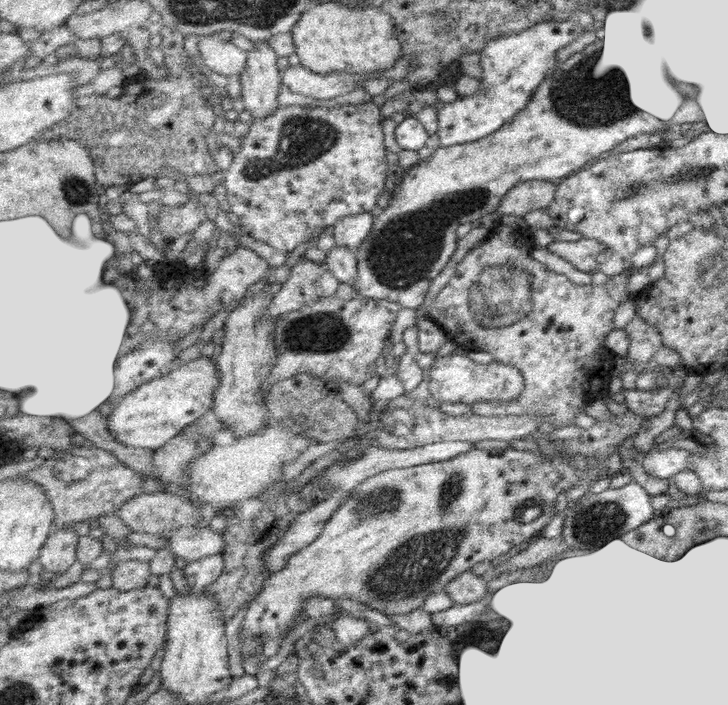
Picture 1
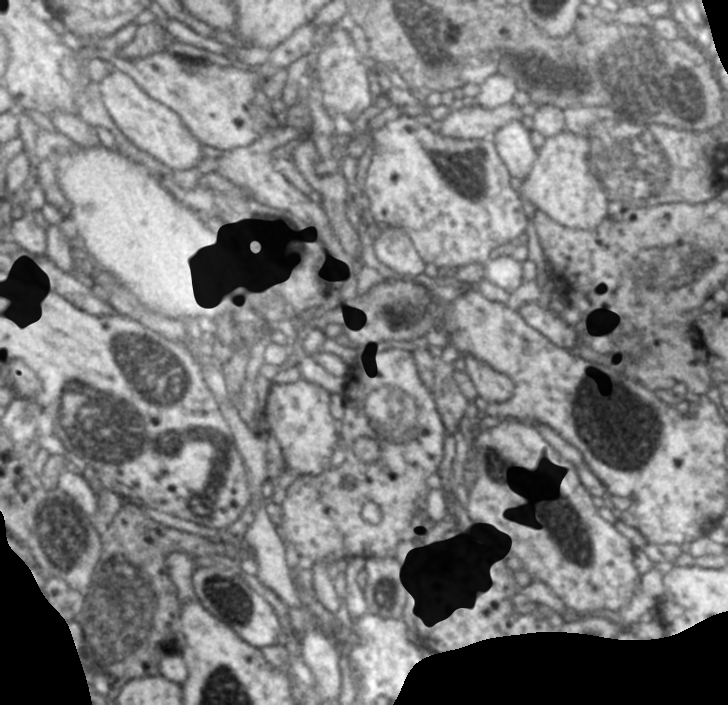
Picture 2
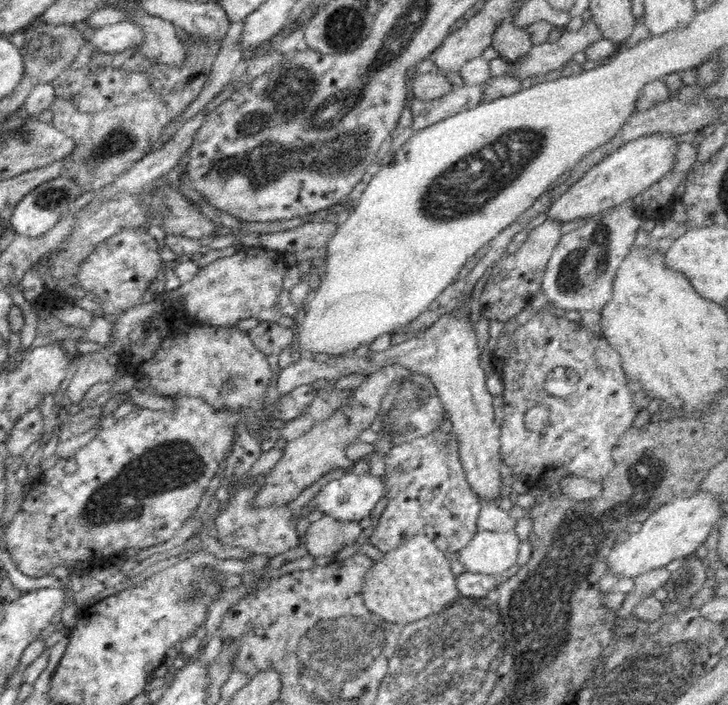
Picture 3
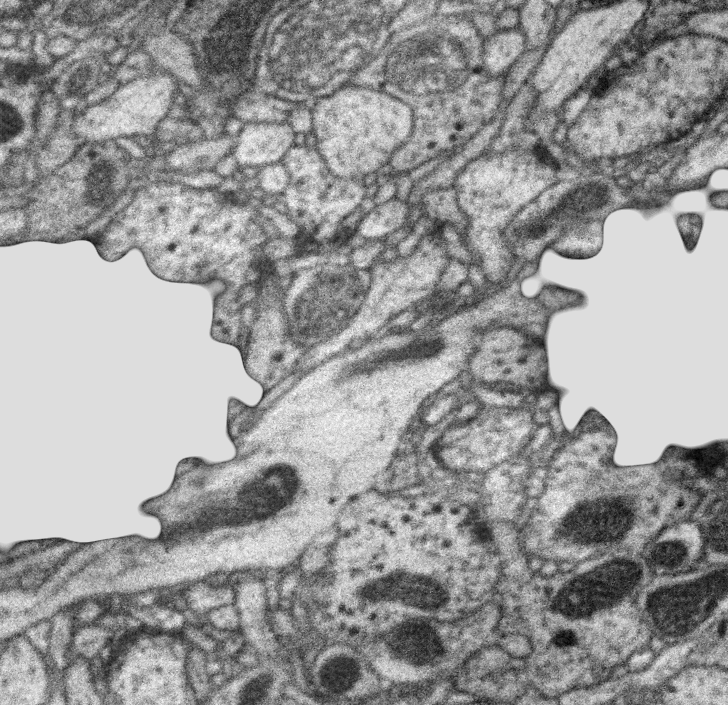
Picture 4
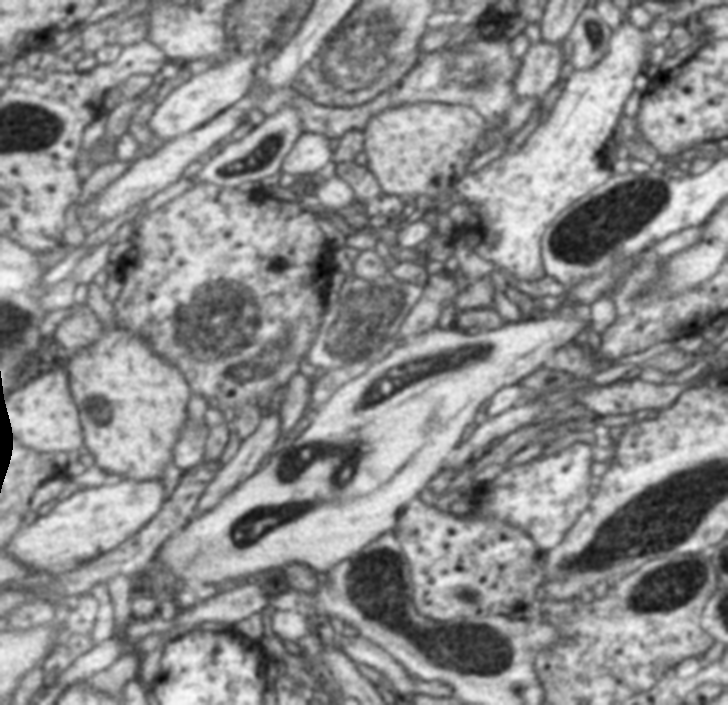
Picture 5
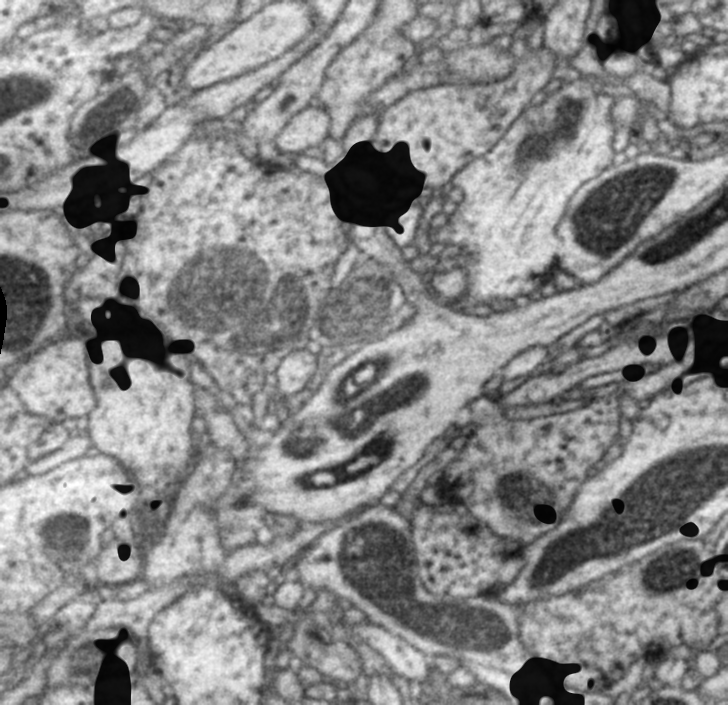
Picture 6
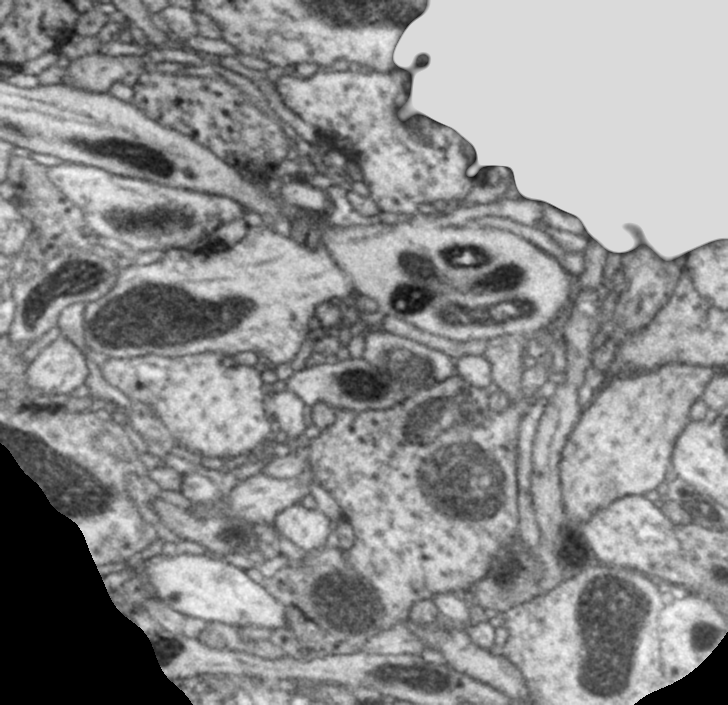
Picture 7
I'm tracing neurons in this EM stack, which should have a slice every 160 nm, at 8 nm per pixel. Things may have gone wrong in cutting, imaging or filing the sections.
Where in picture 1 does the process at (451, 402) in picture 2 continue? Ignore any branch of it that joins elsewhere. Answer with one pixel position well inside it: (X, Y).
(582, 255)

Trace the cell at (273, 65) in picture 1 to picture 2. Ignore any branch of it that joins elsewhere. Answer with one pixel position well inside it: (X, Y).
(470, 123)

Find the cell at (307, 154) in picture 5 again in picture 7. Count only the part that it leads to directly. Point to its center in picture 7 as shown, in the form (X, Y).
(309, 528)

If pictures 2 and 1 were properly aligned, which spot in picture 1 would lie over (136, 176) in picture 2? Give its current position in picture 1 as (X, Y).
(188, 449)

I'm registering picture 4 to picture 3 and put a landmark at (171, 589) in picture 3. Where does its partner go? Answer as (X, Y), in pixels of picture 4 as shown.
(589, 146)

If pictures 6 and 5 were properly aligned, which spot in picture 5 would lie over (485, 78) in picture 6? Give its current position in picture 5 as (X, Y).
(473, 100)

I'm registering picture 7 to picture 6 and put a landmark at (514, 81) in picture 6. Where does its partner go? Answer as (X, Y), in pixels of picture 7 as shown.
(116, 384)

